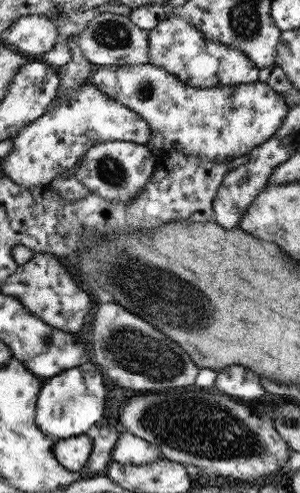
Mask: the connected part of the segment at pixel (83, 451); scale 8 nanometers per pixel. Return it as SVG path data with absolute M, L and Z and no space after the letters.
M89 433L55 442L56 459L71 472L80 472L87 464L93 448L93 439Z

